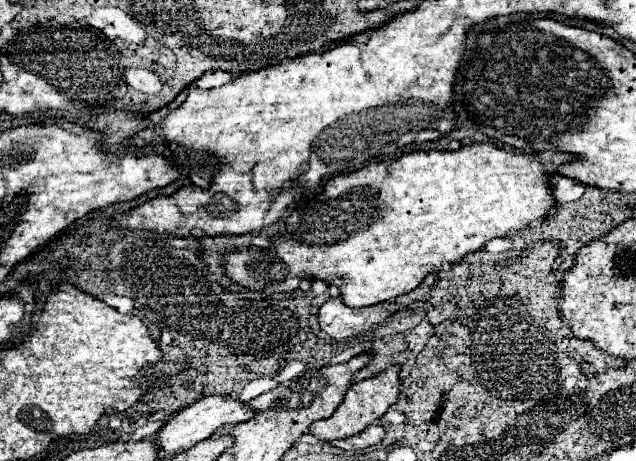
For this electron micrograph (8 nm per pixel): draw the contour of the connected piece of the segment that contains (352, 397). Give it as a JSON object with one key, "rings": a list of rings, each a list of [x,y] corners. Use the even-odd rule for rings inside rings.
{"rings":[[[391,366],[385,372],[371,376],[367,380],[361,380],[359,384],[353,384],[349,388],[349,392],[345,394],[345,400],[337,406],[337,410],[333,412],[331,418],[321,420],[323,430],[331,430],[331,440],[341,440],[341,438],[351,438],[353,434],[361,434],[369,424],[377,422],[391,404],[395,404],[399,400],[399,368]]]}

